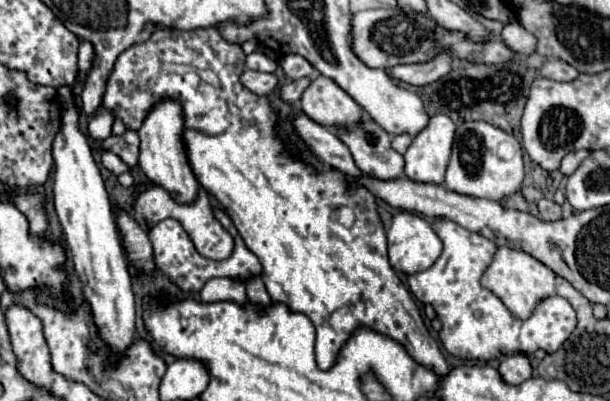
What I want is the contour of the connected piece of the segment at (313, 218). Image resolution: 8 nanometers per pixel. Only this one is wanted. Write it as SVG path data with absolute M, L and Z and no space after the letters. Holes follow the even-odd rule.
M214 27L192 31L158 29L146 43L138 43L138 47L130 47L130 51L124 51L118 57L114 75L110 75L110 83L106 85L104 109L122 119L128 129L140 129L144 117L156 101L170 97L184 105L184 143L196 179L222 203L246 247L260 259L264 267L262 281L272 301L286 305L292 313L306 315L314 323L316 365L322 371L332 369L342 345L346 345L346 341L358 329L366 327L398 341L416 363L430 369L432 373L450 373L450 365L446 363L438 343L428 333L414 297L388 263L386 233L376 211L374 195L364 187L348 183L346 175L336 169L314 175L308 165L298 159L288 159L288 155L282 153L282 141L274 135L276 115L272 113L268 99L250 93L240 83L244 59L246 55L242 53L240 45L226 43ZM206 69L218 75L218 87L212 87L198 75L198 71ZM240 121L256 121L258 125L244 127ZM342 205L352 207L356 215L356 221L350 229L338 221L332 221L332 211Z

